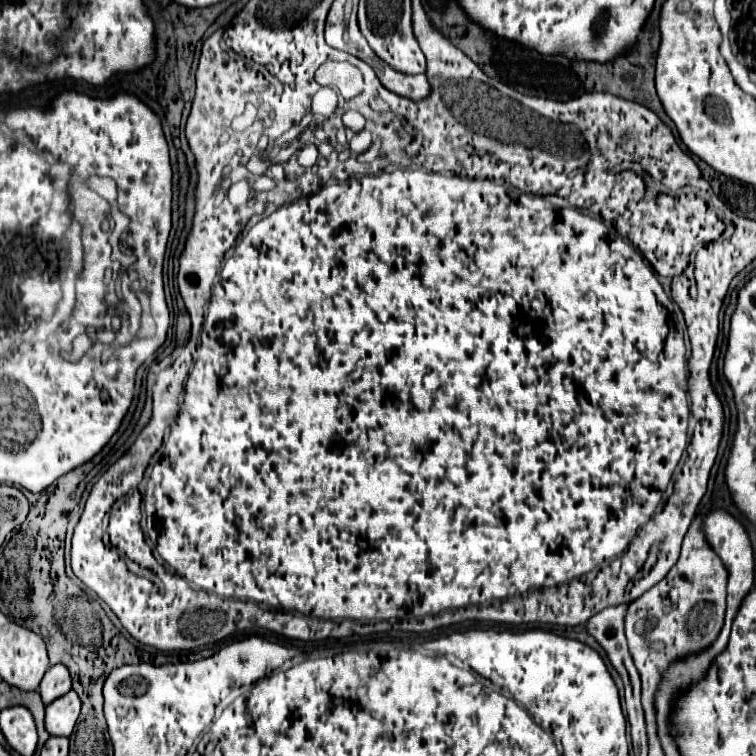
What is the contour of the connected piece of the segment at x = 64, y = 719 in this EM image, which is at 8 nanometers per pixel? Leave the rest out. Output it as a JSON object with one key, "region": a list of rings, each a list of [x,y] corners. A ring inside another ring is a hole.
{"region":[[[74,690],[46,706],[46,730],[50,736],[70,736],[80,714],[80,698]]]}

